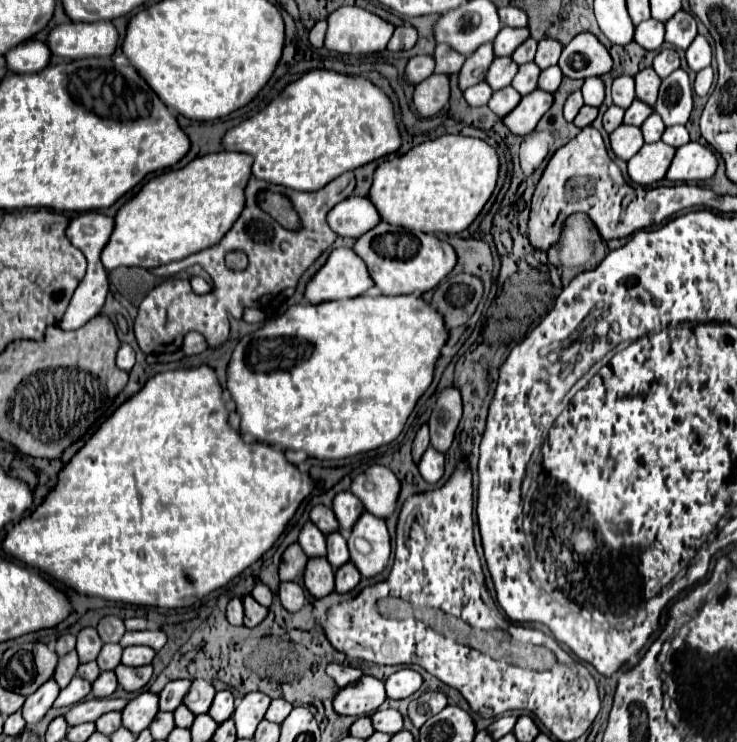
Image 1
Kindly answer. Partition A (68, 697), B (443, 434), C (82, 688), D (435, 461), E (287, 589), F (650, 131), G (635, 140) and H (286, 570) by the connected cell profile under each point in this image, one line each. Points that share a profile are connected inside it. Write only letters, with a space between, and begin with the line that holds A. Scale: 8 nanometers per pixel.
A C
B
D
E
F
G
H

